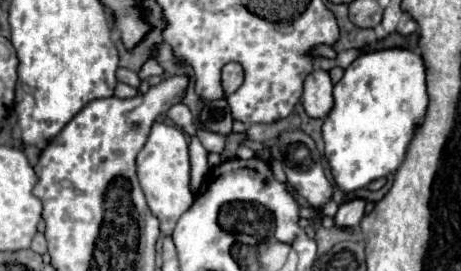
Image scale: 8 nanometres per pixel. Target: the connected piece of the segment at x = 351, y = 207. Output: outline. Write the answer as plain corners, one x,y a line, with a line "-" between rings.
353,198
345,204
339,206
339,212
335,216
335,226
337,228
353,228
359,226
365,210
365,200
363,198

